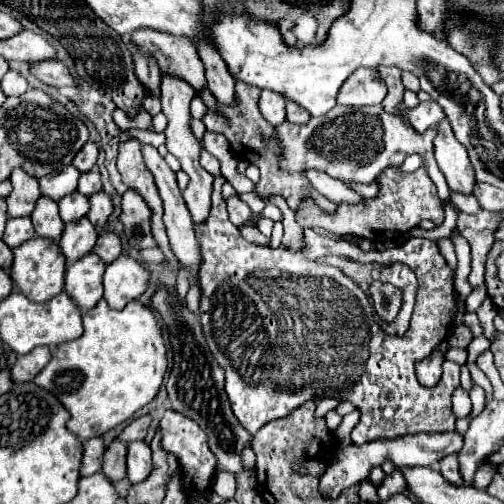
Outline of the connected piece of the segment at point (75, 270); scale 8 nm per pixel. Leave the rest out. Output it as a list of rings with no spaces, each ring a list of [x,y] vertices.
[[[91,252],[67,266],[65,292],[79,304],[79,308],[91,310],[103,298],[103,274],[105,262]]]

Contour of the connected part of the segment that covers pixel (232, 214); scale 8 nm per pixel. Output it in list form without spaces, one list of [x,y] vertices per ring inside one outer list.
[[[233,194],[231,198],[227,198],[227,212],[229,212],[229,220],[235,226],[241,226],[247,218],[251,218],[251,210],[249,206],[239,198],[239,194]]]

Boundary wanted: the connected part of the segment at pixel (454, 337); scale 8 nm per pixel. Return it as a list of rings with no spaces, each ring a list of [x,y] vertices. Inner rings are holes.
[[[455,326],[455,328],[451,330],[447,342],[449,342],[449,346],[453,346],[453,348],[467,348],[467,344],[471,342],[471,338],[473,338],[473,334],[471,334],[471,330],[469,330],[467,326]]]

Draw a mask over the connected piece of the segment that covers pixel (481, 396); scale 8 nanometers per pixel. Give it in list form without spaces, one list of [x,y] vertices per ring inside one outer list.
[[[473,382],[473,384],[471,384],[471,390],[469,390],[469,398],[471,398],[471,402],[473,402],[473,410],[471,410],[469,416],[473,418],[473,416],[477,416],[477,414],[485,408],[485,392],[483,392],[483,388]]]

